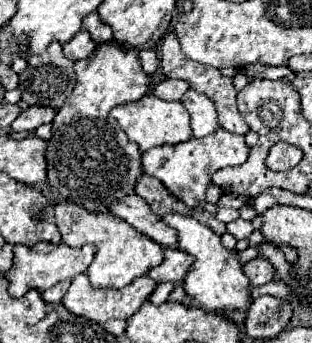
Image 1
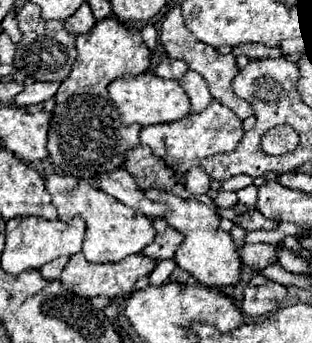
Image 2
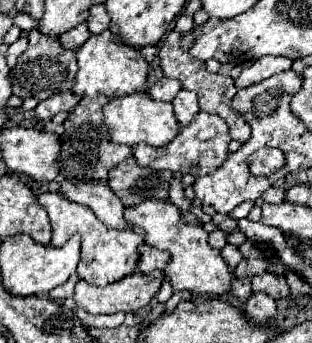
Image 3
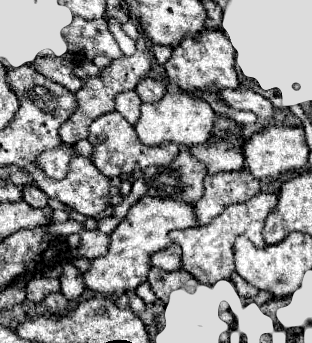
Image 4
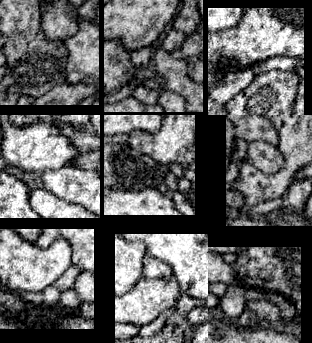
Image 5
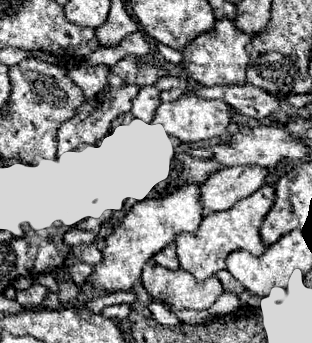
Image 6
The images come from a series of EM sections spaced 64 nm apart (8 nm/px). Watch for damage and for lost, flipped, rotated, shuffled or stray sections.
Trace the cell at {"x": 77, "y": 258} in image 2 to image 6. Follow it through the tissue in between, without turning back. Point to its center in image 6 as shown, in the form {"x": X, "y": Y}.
{"x": 177, "y": 287}

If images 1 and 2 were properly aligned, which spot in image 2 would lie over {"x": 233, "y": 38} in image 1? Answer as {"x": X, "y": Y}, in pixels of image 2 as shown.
{"x": 235, "y": 18}

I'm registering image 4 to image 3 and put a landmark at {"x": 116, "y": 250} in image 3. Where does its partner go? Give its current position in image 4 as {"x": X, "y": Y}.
{"x": 195, "y": 250}

